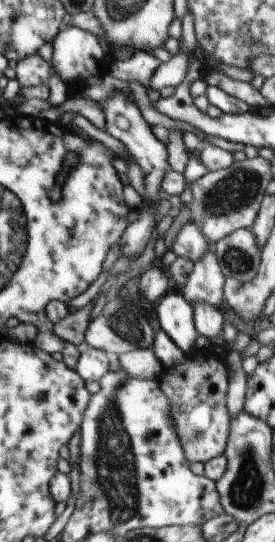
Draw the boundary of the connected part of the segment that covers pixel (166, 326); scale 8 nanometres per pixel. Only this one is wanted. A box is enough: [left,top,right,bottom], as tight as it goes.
[156,293,198,354]

